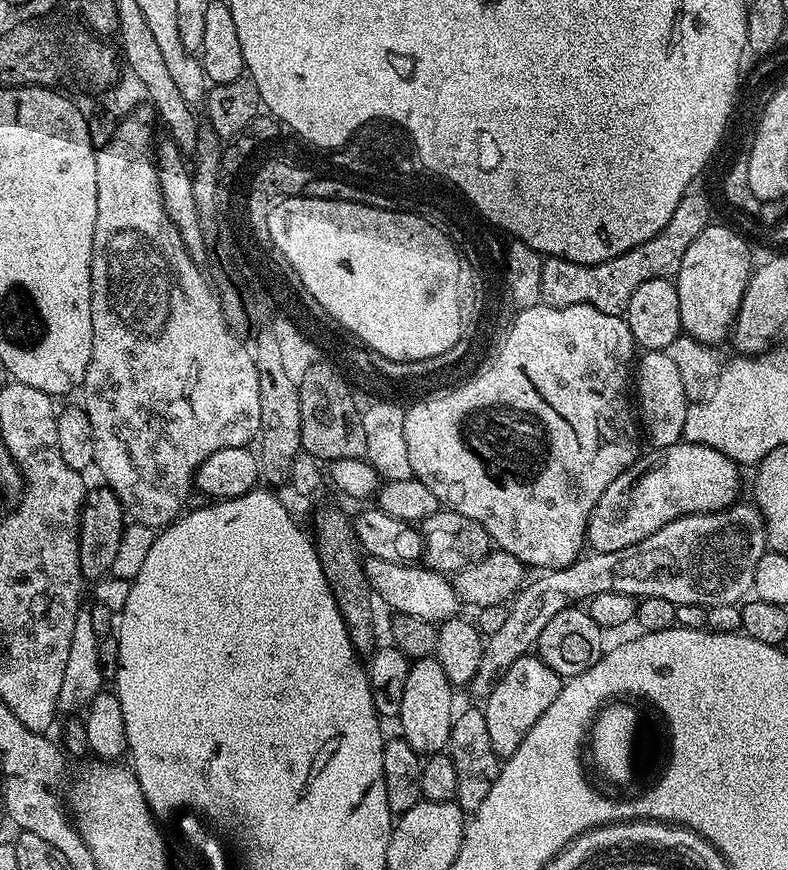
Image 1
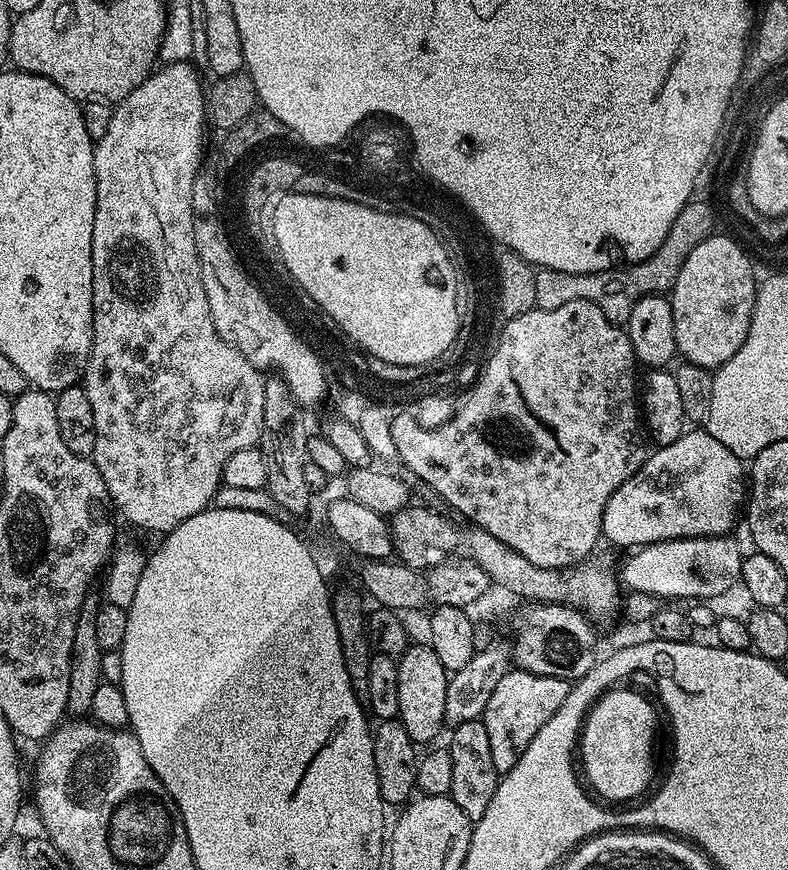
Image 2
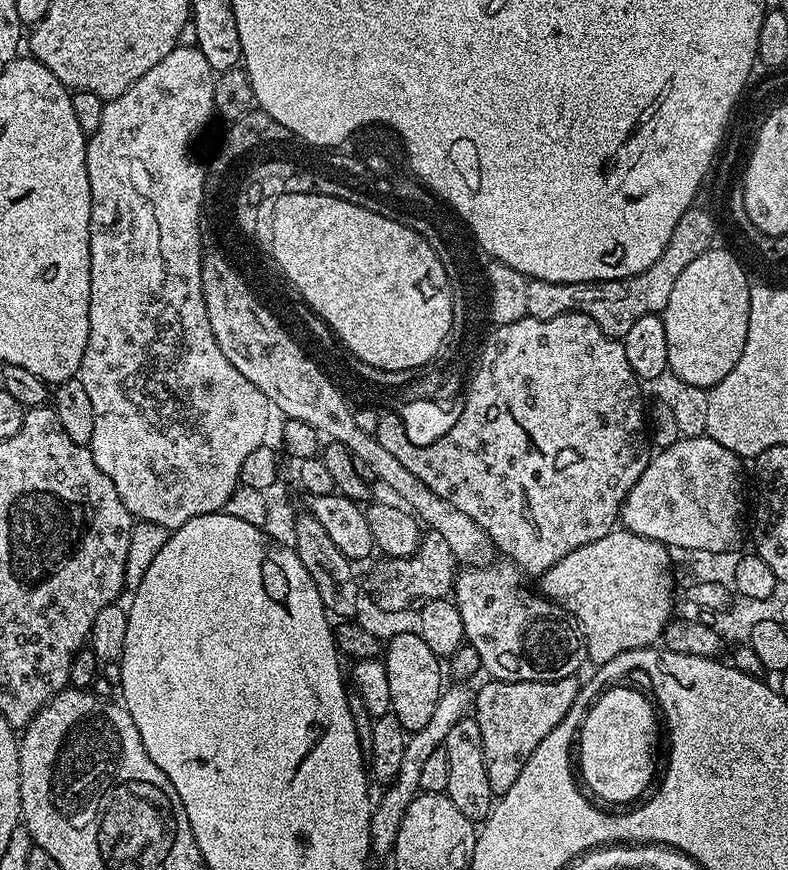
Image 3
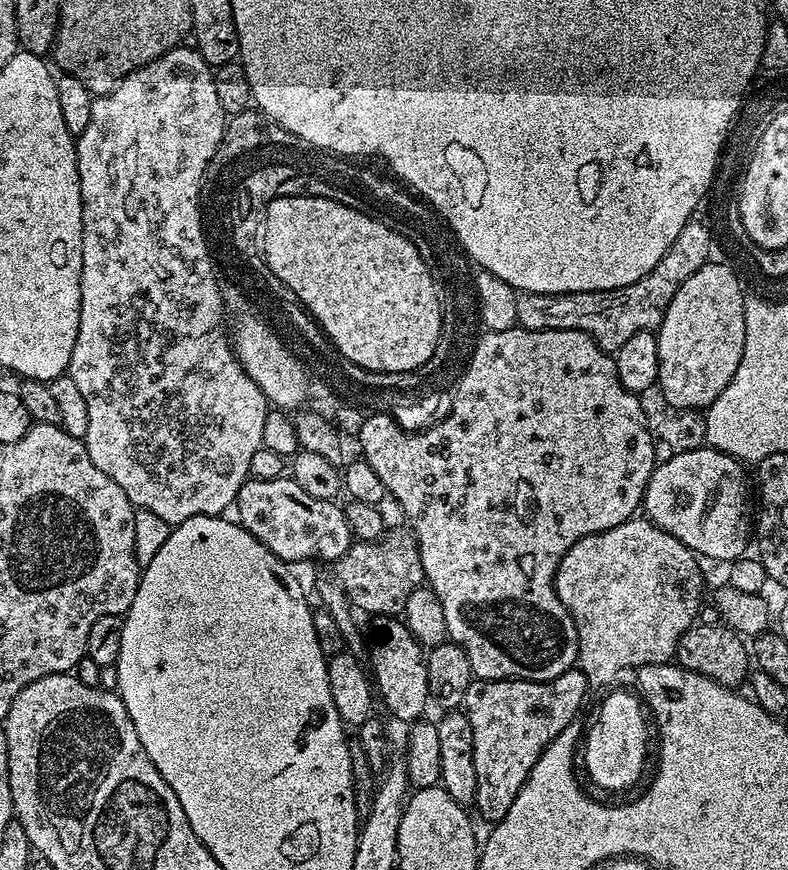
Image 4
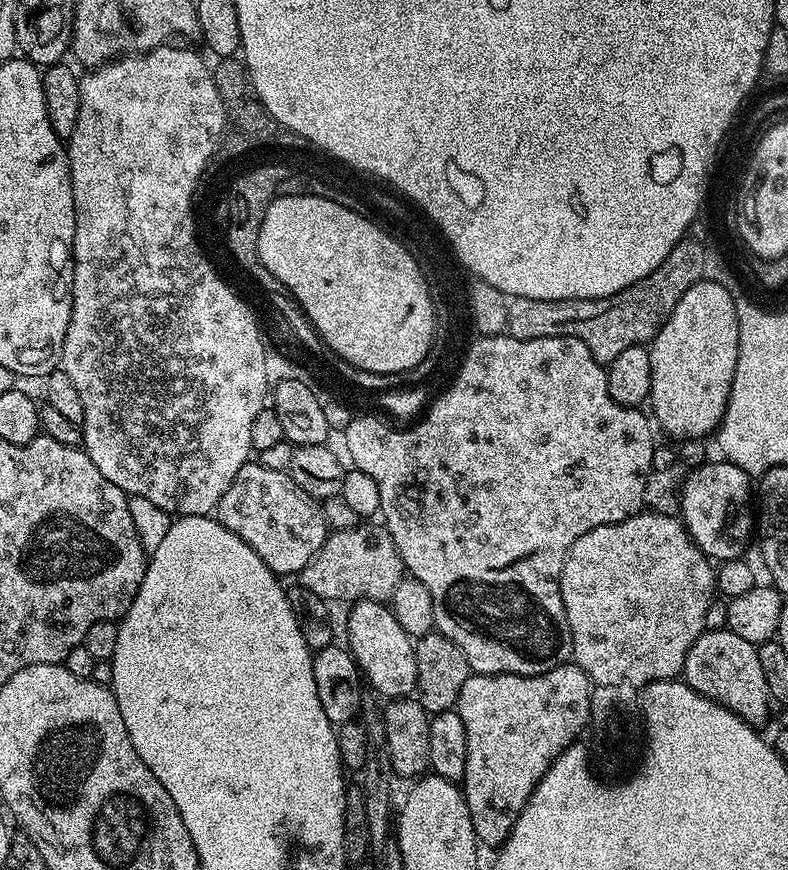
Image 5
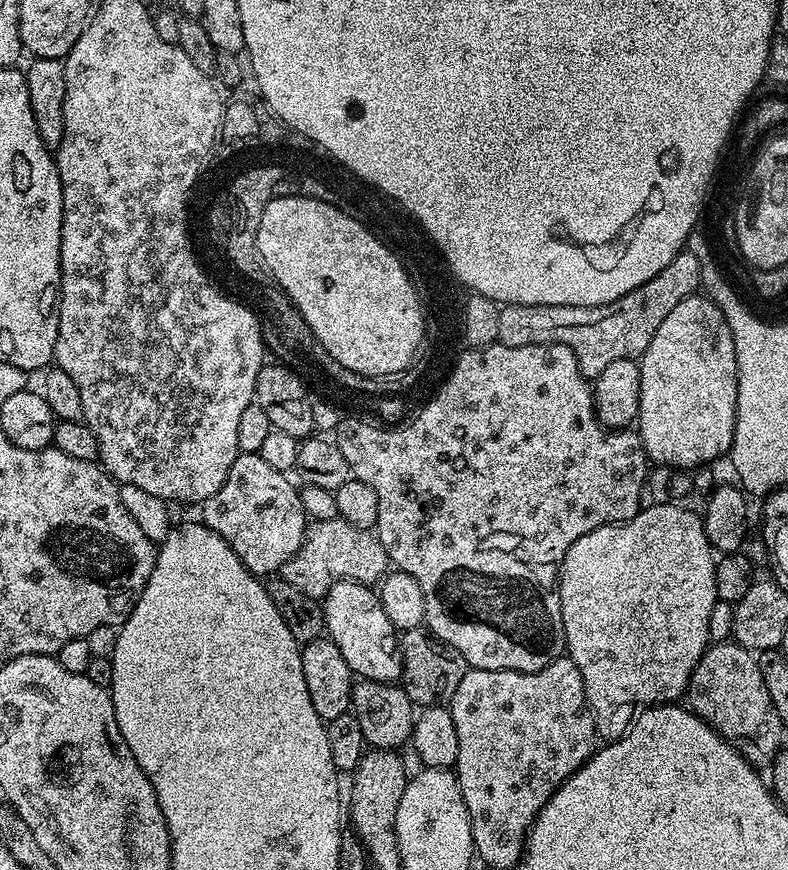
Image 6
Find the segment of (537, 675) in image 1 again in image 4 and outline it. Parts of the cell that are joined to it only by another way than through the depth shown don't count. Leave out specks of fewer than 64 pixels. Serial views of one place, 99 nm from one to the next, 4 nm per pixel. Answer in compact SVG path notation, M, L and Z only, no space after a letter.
M573 666L568 672L558 674L558 678L553 680L478 680L473 679L471 686L466 690L462 710L468 715L470 722L470 730L474 730L474 774L478 777L478 786L476 790L475 811L480 811L480 816L489 822L495 822L506 818L506 814L510 810L510 806L514 802L514 798L520 793L520 788L526 782L526 778L530 774L530 770L538 762L538 758L546 750L546 746L550 746L550 742L554 742L554 738L558 738L558 734L562 734L562 730L566 730L566 726L570 726L576 719L576 715L580 712L580 707L584 704L584 695L590 691L590 685L586 674L580 671L579 667Z

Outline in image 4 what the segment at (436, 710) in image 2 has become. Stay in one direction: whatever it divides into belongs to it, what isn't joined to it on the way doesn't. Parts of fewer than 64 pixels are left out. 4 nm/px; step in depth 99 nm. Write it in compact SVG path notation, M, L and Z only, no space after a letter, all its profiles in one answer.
M392 618L380 628L376 641L370 644L370 676L375 691L384 699L388 712L400 720L415 722L425 715L424 707L429 707L428 679L426 678L425 657L420 643L410 634L403 619Z

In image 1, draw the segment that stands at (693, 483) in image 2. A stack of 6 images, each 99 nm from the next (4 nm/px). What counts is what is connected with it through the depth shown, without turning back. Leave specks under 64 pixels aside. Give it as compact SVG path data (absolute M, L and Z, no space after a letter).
M681 442L665 448L652 448L636 457L634 463L610 486L606 486L606 494L598 498L598 506L592 511L588 523L587 547L594 552L613 552L626 550L626 546L634 546L642 542L642 538L650 538L654 530L662 530L679 516L693 516L696 512L721 512L737 503L740 492L741 469L726 454L714 450L710 446Z

